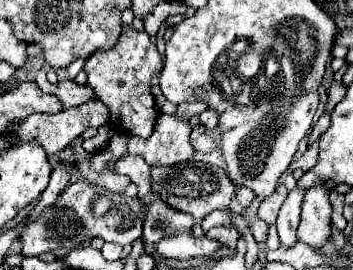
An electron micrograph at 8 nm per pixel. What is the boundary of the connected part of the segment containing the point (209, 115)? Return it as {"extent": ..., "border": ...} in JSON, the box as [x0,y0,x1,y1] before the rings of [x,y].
{"extent":[199,108,219,128],"border":[[[207,108],[205,112],[201,112],[199,114],[199,122],[205,126],[205,128],[215,128],[217,126],[217,122],[219,122],[219,114],[213,110],[213,108]]]}

